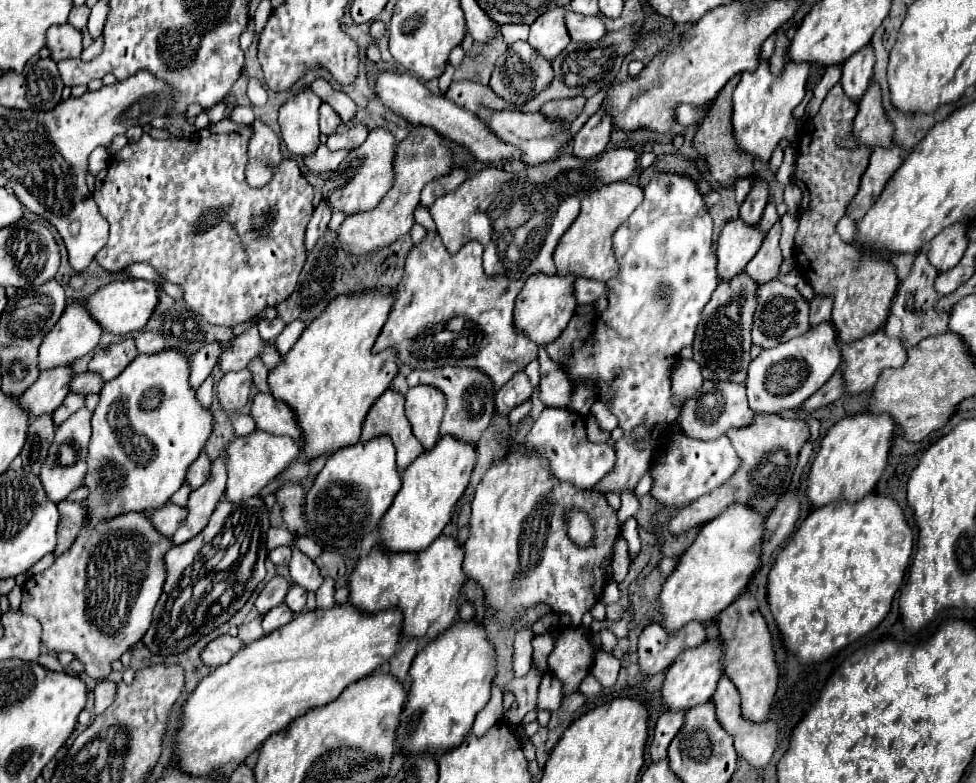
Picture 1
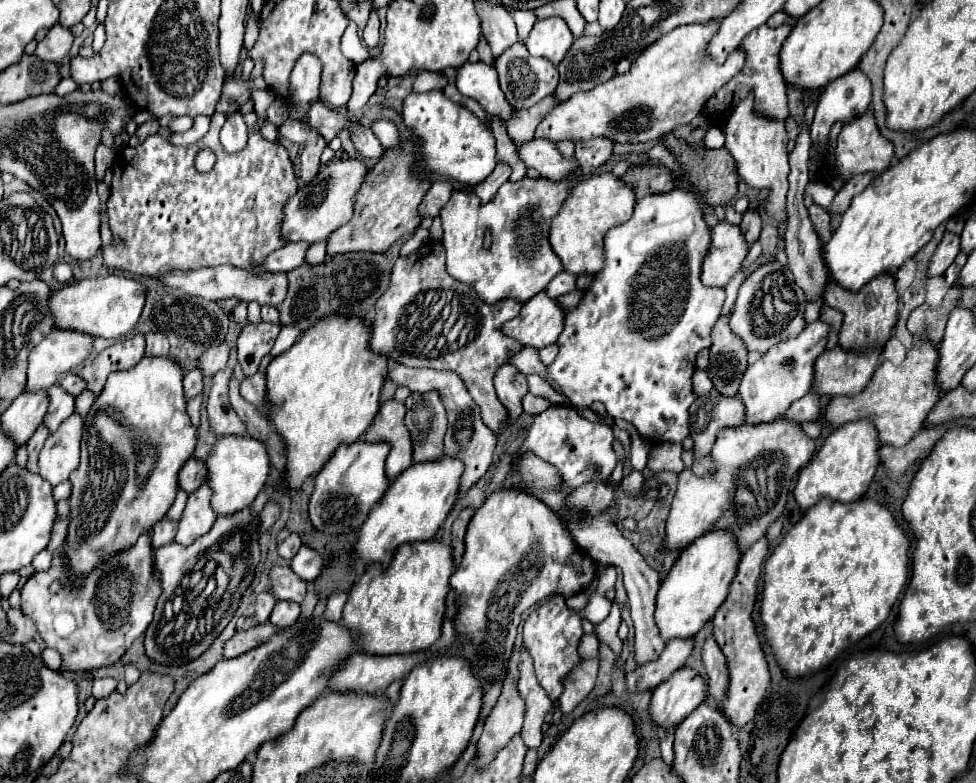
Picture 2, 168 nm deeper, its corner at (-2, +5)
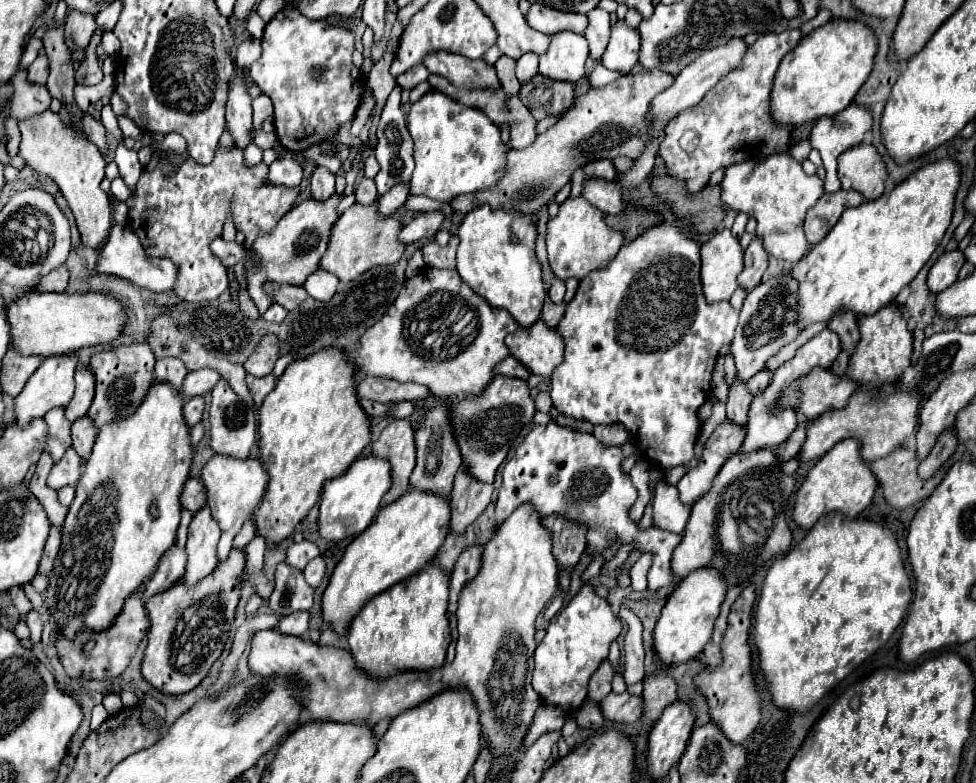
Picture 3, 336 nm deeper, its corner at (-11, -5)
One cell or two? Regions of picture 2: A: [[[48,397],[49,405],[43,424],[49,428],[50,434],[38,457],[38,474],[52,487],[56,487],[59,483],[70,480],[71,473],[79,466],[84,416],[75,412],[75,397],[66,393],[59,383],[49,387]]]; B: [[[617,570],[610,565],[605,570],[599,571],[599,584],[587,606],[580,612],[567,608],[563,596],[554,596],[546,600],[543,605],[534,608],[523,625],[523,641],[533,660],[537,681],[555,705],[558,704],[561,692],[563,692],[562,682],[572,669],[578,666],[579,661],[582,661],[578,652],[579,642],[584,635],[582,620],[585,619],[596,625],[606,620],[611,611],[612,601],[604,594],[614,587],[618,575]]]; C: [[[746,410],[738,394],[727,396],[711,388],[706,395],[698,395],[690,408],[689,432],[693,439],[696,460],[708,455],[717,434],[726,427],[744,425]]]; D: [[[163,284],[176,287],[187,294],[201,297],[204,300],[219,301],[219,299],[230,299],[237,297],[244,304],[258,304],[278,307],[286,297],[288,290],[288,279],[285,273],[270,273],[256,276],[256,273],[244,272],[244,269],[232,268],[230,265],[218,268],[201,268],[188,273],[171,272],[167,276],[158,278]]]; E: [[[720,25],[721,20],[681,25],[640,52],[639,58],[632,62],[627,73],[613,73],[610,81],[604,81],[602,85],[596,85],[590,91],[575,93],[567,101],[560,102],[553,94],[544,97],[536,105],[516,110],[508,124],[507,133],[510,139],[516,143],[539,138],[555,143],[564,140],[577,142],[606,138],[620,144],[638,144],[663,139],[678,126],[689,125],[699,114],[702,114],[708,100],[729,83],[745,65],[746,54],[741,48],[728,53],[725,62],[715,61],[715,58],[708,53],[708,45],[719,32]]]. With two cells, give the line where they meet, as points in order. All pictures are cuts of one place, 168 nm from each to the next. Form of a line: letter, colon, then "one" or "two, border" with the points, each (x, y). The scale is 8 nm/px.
A: two, border (74, 412), (62, 422), (50, 433)
B: one
C: one
D: one
E: two, border (559, 101), (540, 121), (534, 133), (536, 137)

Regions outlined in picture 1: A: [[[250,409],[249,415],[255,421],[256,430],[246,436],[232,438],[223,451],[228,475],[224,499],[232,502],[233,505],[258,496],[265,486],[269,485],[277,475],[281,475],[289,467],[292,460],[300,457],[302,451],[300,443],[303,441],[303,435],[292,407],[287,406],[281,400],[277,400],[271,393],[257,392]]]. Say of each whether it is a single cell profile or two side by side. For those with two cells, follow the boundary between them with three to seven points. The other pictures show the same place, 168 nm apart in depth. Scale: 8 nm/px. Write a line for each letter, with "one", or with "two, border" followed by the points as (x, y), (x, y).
A: two, border (256, 429), (262, 429), (273, 434), (288, 435), (299, 443)

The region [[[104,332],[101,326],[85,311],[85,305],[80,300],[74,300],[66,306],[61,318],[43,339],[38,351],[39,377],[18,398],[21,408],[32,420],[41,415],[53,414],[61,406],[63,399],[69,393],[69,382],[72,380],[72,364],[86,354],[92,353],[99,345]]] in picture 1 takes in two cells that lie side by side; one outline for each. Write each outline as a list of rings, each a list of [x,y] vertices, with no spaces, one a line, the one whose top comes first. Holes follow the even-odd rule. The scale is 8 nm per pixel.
[[[74,300],[66,306],[61,318],[43,339],[38,351],[38,368],[40,372],[52,370],[59,366],[70,366],[86,354],[92,353],[99,345],[104,332],[101,326],[85,311],[85,305],[80,300]]]
[[[72,365],[40,372],[37,380],[18,398],[21,408],[31,420],[45,414],[52,415],[69,393],[72,377]]]

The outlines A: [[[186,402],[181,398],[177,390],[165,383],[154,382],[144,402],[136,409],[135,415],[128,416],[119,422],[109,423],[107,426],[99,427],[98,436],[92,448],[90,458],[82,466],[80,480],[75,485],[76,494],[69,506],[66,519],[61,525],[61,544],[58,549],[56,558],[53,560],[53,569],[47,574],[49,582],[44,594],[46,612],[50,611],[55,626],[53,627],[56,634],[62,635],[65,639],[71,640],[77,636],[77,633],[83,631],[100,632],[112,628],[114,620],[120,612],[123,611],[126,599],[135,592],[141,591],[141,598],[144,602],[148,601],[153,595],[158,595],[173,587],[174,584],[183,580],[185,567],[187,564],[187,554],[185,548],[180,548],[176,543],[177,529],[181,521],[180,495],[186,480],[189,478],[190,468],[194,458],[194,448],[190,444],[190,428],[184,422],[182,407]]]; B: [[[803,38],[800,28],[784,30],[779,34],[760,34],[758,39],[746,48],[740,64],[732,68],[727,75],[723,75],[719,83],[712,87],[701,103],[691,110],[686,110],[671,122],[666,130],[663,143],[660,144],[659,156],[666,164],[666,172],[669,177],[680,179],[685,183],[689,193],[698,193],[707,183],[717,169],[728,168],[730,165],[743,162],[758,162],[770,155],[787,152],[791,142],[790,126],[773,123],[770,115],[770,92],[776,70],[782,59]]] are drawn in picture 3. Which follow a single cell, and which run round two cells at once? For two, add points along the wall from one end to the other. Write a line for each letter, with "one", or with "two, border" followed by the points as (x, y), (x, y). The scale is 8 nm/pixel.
A: two, border (174, 543), (159, 560), (155, 573), (141, 591)
B: one

